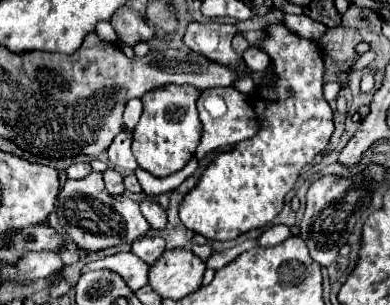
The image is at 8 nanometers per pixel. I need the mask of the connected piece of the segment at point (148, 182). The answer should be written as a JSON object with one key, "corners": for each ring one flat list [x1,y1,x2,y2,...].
{"corners":[[191,158,189,164,183,170,179,170,171,176,165,176,165,178,157,178,157,176,149,174,147,170,143,170,143,168,137,168,135,176,137,176,137,180,139,180,139,184,141,184,141,188,147,196,159,196,159,194,167,194,167,192,175,190,195,170,197,170,197,158]]}

